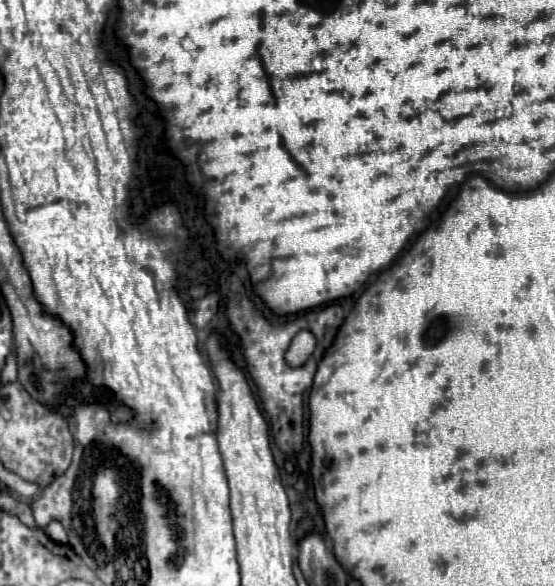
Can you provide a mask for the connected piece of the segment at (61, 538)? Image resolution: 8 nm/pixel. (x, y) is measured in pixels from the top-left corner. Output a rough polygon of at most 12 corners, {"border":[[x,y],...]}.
{"border":[[59,522],[47,526],[47,536],[57,544],[67,544],[67,532]]}

